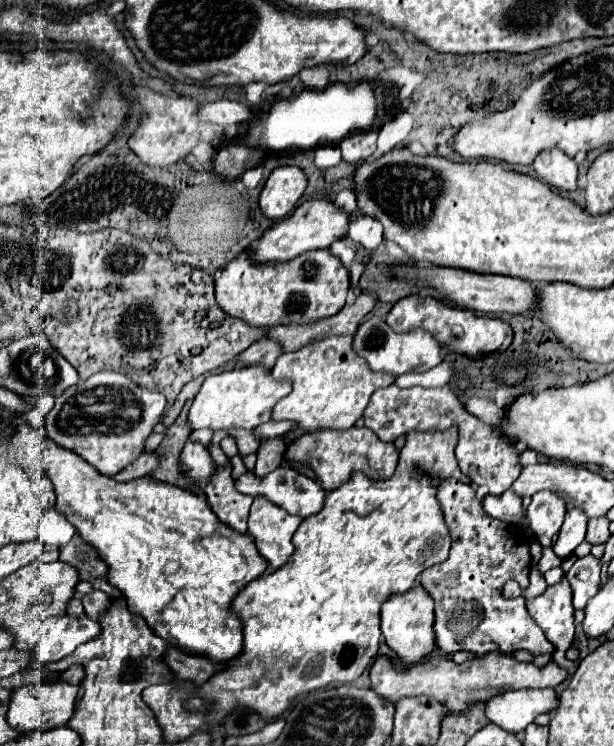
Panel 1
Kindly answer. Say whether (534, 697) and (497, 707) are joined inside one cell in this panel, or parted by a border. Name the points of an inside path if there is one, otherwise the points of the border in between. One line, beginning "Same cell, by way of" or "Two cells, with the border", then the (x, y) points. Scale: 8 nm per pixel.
Same cell, by way of (537, 700)

